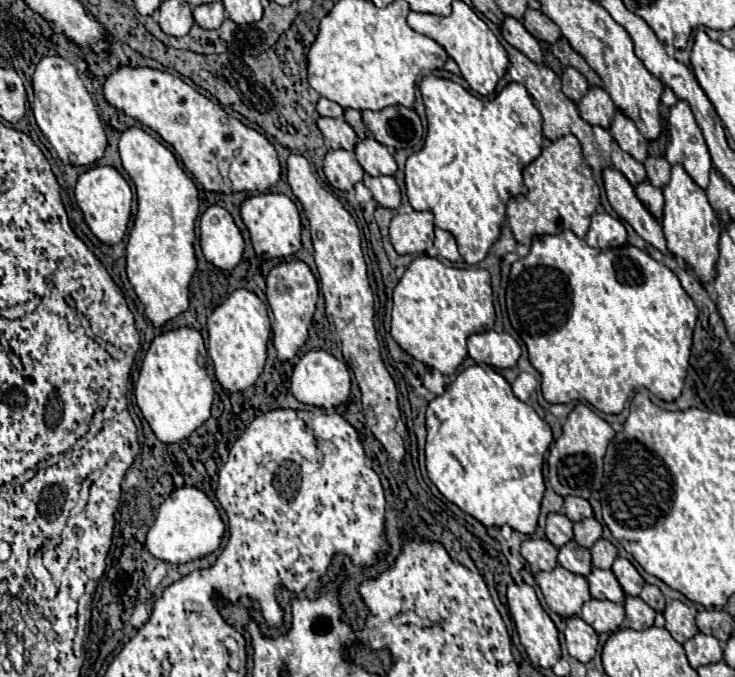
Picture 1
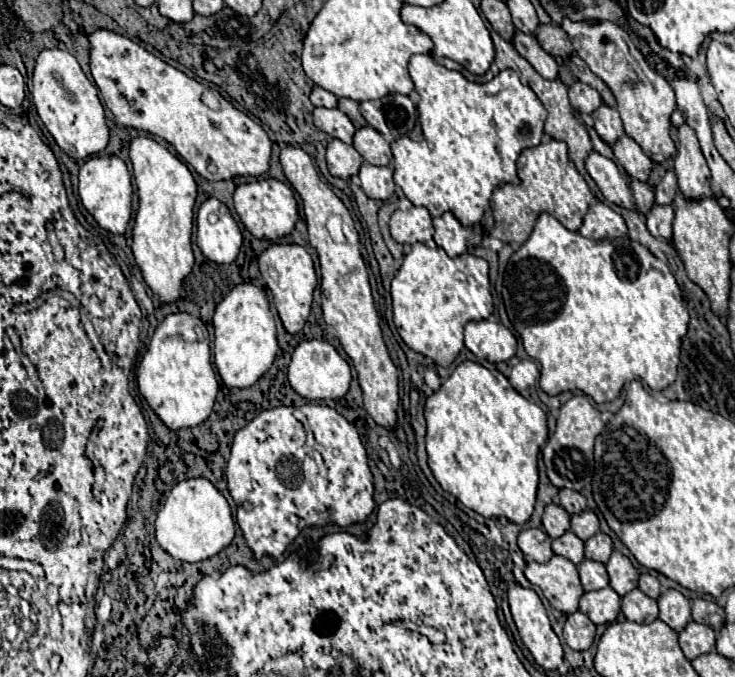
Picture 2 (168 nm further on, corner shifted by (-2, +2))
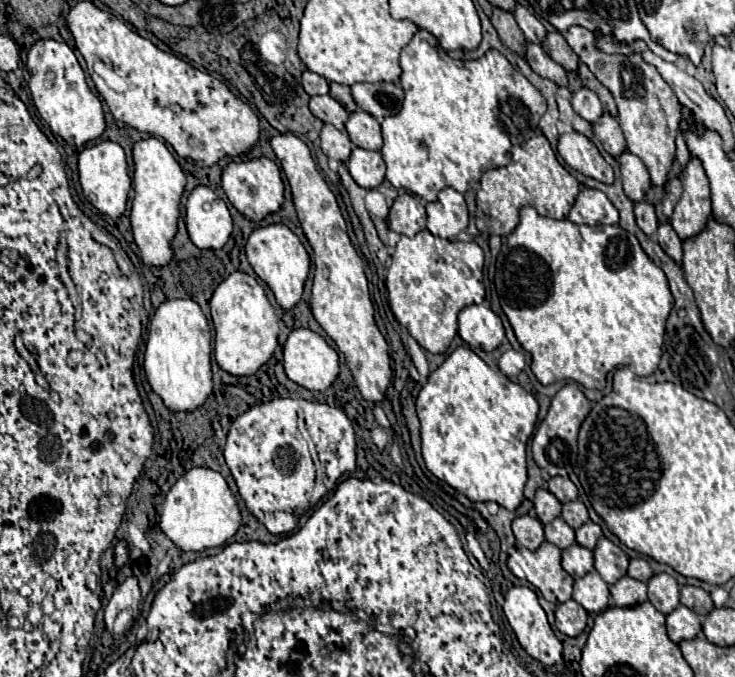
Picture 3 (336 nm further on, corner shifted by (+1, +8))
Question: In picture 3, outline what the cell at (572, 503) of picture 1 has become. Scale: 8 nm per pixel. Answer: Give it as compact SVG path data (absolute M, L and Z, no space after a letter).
M552 477L548 481L548 489L558 497L560 503L570 503L578 499L578 489L568 477Z

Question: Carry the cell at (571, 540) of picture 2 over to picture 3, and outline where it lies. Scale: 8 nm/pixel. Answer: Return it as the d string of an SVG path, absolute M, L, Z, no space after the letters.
M562 517L544 525L544 533L546 533L546 541L560 549L568 549L574 543L574 529Z

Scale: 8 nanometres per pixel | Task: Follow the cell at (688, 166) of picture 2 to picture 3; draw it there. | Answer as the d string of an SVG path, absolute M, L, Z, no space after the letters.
M700 159L688 161L682 171L682 197L672 213L672 227L680 239L688 239L700 233L706 227L706 221L712 213L710 207L710 187Z

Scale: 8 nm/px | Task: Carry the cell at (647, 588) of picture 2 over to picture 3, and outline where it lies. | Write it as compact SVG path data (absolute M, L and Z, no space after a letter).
M632 559L632 561L630 561L630 567L628 567L628 575L630 575L632 579L638 579L638 581L642 581L642 583L648 583L648 579L650 579L654 573L652 573L650 565L648 565L644 559Z

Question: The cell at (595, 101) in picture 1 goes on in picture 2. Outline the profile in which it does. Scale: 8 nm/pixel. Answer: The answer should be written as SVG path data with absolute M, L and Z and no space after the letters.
M603 103L591 117L595 121L597 135L607 145L613 145L615 141L619 141L625 135L625 129L623 129L623 123L621 123L621 117L619 117L617 109L613 109L613 107L609 107L609 105Z

